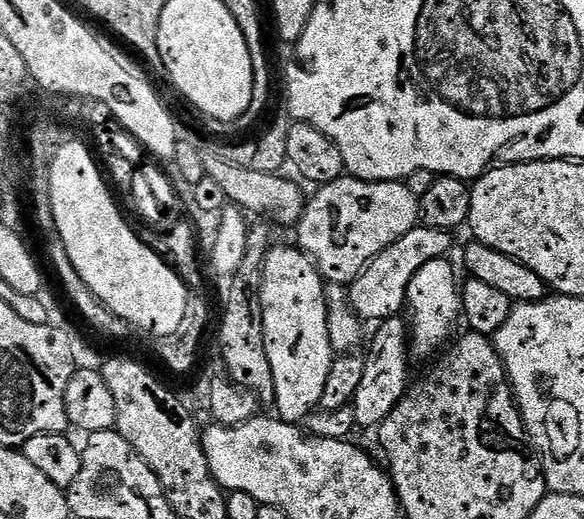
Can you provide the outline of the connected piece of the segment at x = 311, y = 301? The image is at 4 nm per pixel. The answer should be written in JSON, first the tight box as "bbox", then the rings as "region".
{"bbox":[260,247,334,423],"region":[[[298,247],[276,248],[269,248],[268,257],[264,260],[264,286],[260,288],[266,355],[270,359],[270,371],[274,371],[274,387],[276,388],[274,409],[279,420],[300,423],[319,406],[322,399],[322,387],[326,387],[326,375],[330,375],[330,367],[334,360],[330,334],[327,331],[325,280],[316,269],[316,264]]]}

